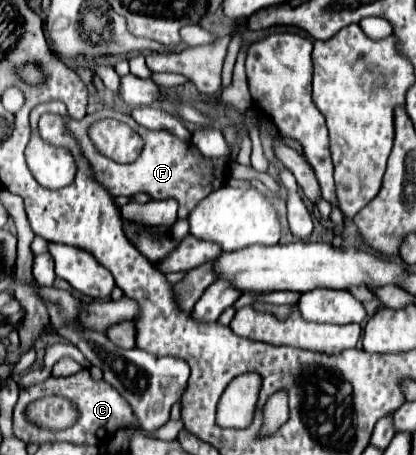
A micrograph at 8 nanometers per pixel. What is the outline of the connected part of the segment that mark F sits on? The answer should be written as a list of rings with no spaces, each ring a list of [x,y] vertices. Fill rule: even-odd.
[[[47,102],[47,104],[39,104],[31,118],[39,118],[41,114],[57,114],[65,120],[65,130],[73,136],[73,138],[79,138],[81,142],[81,154],[83,158],[89,162],[91,166],[91,176],[101,182],[103,186],[107,186],[109,194],[137,194],[137,192],[145,192],[151,196],[151,200],[165,200],[165,198],[177,198],[179,200],[179,214],[177,218],[187,218],[187,214],[197,206],[197,202],[201,202],[207,194],[211,194],[213,190],[219,190],[223,184],[225,184],[225,168],[221,170],[219,164],[229,164],[227,158],[207,158],[203,154],[199,154],[199,150],[195,150],[193,144],[189,142],[181,142],[179,138],[175,138],[171,132],[167,130],[147,130],[135,122],[135,120],[125,114],[125,112],[117,112],[113,108],[103,108],[103,110],[97,110],[97,112],[91,112],[87,114],[83,120],[73,120],[69,118],[65,106],[61,102]],[[101,118],[115,118],[115,120],[121,120],[121,122],[127,122],[129,127],[137,132],[145,146],[143,146],[143,152],[141,156],[131,162],[131,164],[117,164],[109,158],[105,158],[103,154],[99,154],[93,146],[93,142],[89,140],[87,136],[87,130],[93,122],[101,120]]]

